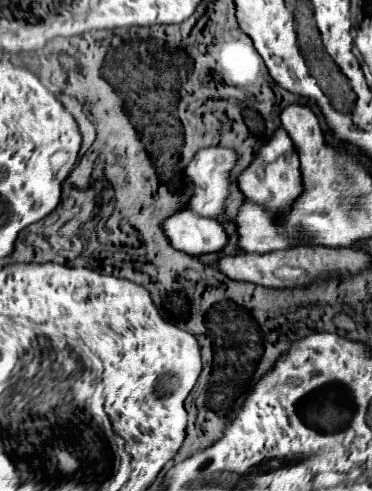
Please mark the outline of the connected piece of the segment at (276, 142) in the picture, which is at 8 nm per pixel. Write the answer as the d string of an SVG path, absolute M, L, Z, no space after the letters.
M278 127L272 133L272 137L258 149L252 163L236 177L236 181L238 181L238 189L242 191L242 195L246 199L262 203L270 211L276 211L276 213L286 211L288 205L292 205L292 199L296 201L296 197L300 195L300 189L302 189L300 161L298 161L296 149L292 145L292 139L288 137L288 133L282 127Z

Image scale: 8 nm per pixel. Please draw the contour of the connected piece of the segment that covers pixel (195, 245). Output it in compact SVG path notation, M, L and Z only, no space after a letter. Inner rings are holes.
M180 209L176 213L172 213L170 217L166 217L162 221L162 231L164 235L170 239L170 245L182 253L188 255L206 255L206 253L216 253L226 245L226 233L222 229L222 225L214 219L208 217L200 217L196 213L192 213L190 209Z

